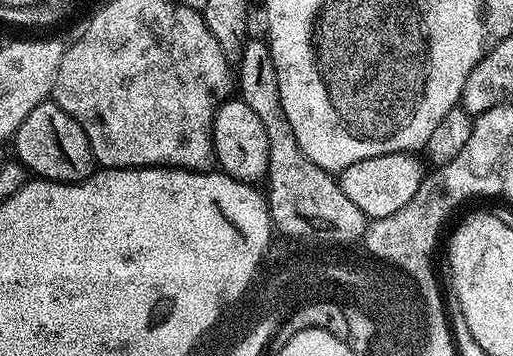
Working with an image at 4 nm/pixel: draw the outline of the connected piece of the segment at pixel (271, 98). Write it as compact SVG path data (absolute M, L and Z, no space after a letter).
M247 38L244 53L236 64L236 91L242 100L260 117L264 133L268 133L268 169L264 176L270 182L268 192L273 196L273 203L280 203L282 197L288 197L286 203L300 207L300 213L308 213L308 219L324 219L322 232L332 231L337 236L357 235L365 232L368 226L366 214L352 201L348 201L342 186L331 172L320 169L298 147L296 133L284 117L284 105L280 105L280 85L276 81L276 65L272 61L270 44L265 38Z

